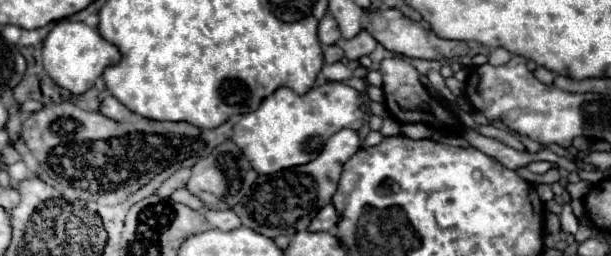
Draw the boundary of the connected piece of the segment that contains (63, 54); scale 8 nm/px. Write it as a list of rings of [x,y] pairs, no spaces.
[[[59,20],[53,30],[43,40],[43,66],[45,72],[53,78],[55,84],[67,88],[73,94],[83,94],[93,88],[95,80],[103,74],[103,70],[111,64],[117,64],[121,58],[117,46],[109,44],[99,36],[99,32],[83,22]]]

